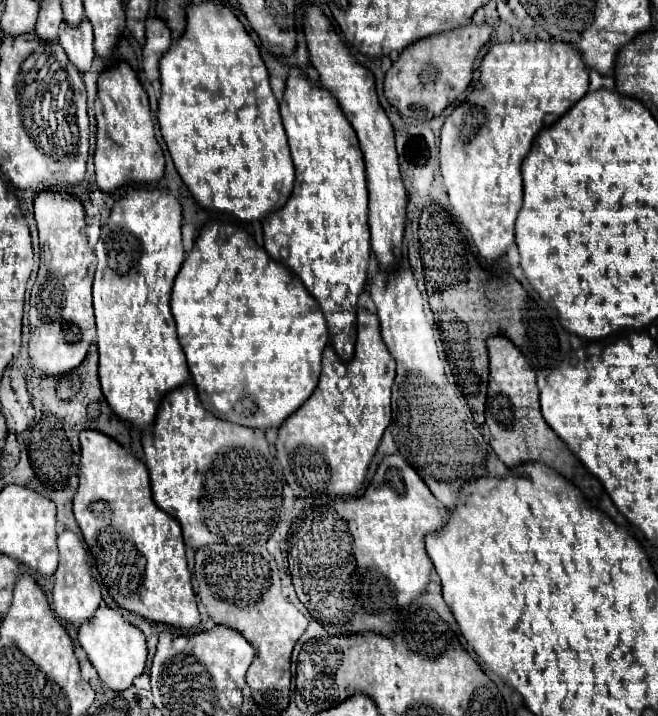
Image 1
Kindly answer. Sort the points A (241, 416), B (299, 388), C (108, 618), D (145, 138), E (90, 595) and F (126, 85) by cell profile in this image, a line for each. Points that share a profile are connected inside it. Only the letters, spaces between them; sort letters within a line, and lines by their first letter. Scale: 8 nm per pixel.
A B
C
D F
E

